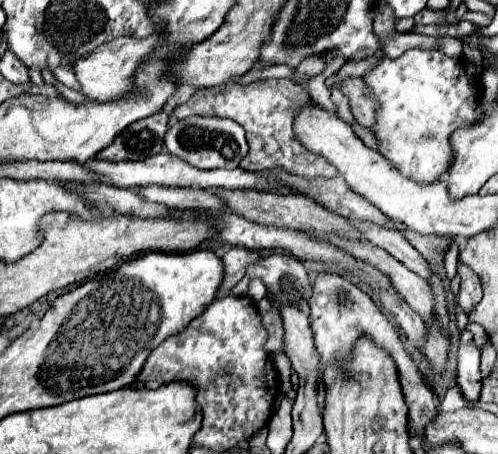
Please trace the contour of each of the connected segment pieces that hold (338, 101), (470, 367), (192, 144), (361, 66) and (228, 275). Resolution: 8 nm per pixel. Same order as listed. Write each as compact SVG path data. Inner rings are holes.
M338 85L333 86L331 98L337 106L338 116L350 126L356 123L356 120L350 109L349 101L347 97L342 93Z
M474 341L458 347L458 387L470 399L476 401L480 393L480 349Z
M220 117L182 119L166 133L164 143L174 157L190 163L196 169L236 169L244 159L244 155L248 153L244 129L236 125L232 119Z
M382 50L376 51L372 56L359 62L347 62L335 74L337 84L340 84L345 78L348 77L362 77L367 72L371 71L376 65L378 59L383 55Z
M232 247L228 253L224 253L224 257L222 257L222 261L224 261L224 283L222 283L216 297L228 295L228 289L232 289L246 275L246 267L256 265L260 259L262 259L262 255L258 251L252 251L246 247Z

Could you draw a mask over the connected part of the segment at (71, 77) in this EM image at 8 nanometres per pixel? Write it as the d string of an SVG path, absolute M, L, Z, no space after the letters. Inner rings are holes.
M58 67L58 69L54 69L52 73L54 73L54 77L56 77L60 83L64 83L66 87L70 87L70 89L74 89L74 91L82 91L82 89L80 89L80 83L76 81L76 75L74 75L74 71L72 71L70 67Z

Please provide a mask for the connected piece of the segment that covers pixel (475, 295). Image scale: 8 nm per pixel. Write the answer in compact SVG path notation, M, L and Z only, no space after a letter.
M458 263L458 277L460 277L460 305L468 313L482 297L480 279L464 263Z

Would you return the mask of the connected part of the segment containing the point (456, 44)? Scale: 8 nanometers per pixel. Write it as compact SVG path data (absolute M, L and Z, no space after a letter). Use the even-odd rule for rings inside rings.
M440 37L441 50L448 56L461 57L462 56L462 42L455 37Z

